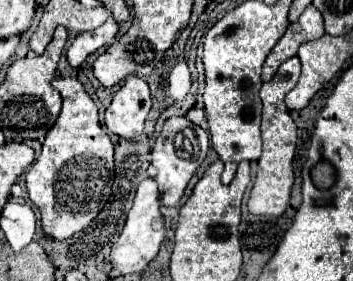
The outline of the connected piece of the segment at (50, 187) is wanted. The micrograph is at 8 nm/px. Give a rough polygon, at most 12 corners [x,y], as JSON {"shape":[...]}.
{"shape":[[76,78],[26,174],[44,234],[66,240],[102,210],[114,146]]}

